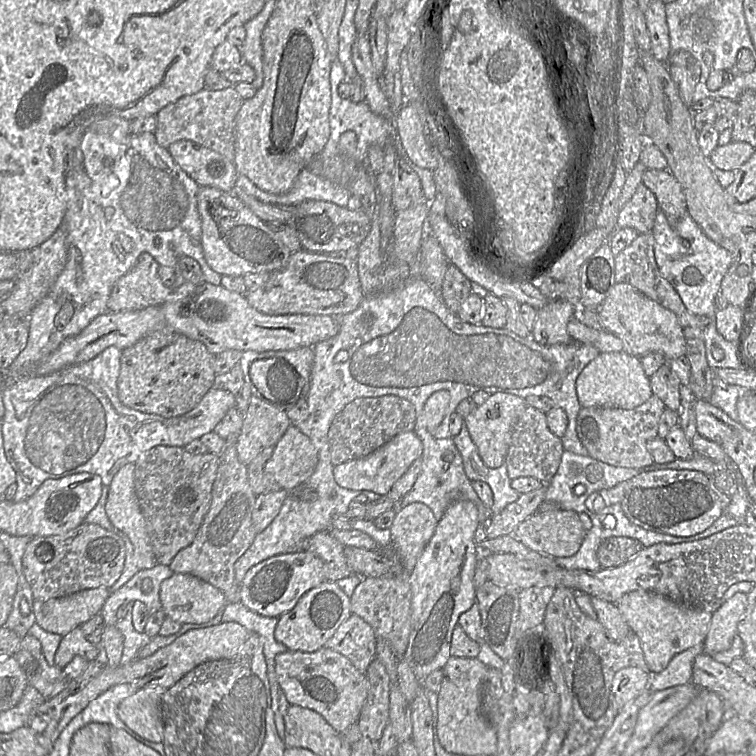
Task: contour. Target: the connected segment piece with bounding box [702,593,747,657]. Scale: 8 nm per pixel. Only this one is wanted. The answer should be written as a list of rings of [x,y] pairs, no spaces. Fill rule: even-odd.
[[[737,593],[712,613],[707,635],[702,642],[704,654],[713,656],[731,648],[738,636],[738,623],[747,606],[747,594]]]

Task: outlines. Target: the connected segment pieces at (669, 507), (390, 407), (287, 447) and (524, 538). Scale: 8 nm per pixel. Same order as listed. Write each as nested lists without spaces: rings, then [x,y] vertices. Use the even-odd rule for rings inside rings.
[[[662,469],[644,471],[627,481],[627,490],[620,502],[625,516],[634,524],[657,533],[672,536],[693,536],[701,533],[725,513],[730,497],[713,485],[710,477],[694,470]]]
[[[394,395],[357,398],[334,417],[328,431],[331,462],[334,466],[363,458],[403,432],[414,432],[416,409],[411,402]]]
[[[291,425],[272,447],[265,471],[287,492],[299,488],[315,472],[318,454],[310,439]]]
[[[558,509],[536,513],[523,521],[510,536],[539,554],[556,559],[575,555],[585,530],[577,512]]]

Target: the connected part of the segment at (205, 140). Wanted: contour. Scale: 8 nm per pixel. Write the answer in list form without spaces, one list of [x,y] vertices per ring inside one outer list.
[[[234,86],[220,91],[202,89],[195,94],[184,96],[156,114],[157,124],[153,131],[156,141],[163,148],[168,148],[180,140],[192,141],[233,162],[236,140],[235,119],[243,101]]]

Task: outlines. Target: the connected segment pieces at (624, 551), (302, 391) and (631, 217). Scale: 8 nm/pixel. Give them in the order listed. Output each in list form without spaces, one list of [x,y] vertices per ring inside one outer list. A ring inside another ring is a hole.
[[[610,537],[599,544],[596,558],[602,569],[612,569],[625,564],[642,548],[643,545],[636,539]]]
[[[312,346],[294,350],[243,351],[239,366],[253,397],[257,397],[277,408],[287,410],[298,404],[299,401],[305,401],[309,390],[313,358]]]
[[[640,183],[635,194],[619,212],[617,217],[617,228],[633,228],[640,234],[651,232],[657,213],[658,203],[654,193],[643,183]]]

